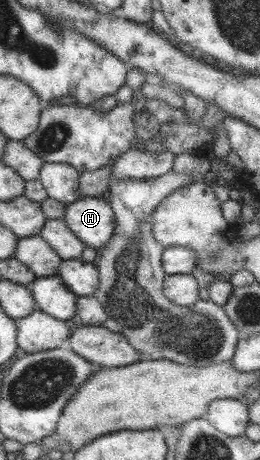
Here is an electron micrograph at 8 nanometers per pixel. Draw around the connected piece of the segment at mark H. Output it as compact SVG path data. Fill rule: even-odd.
M81 196L66 205L61 218L84 246L95 250L109 242L114 229L112 208L101 197Z

